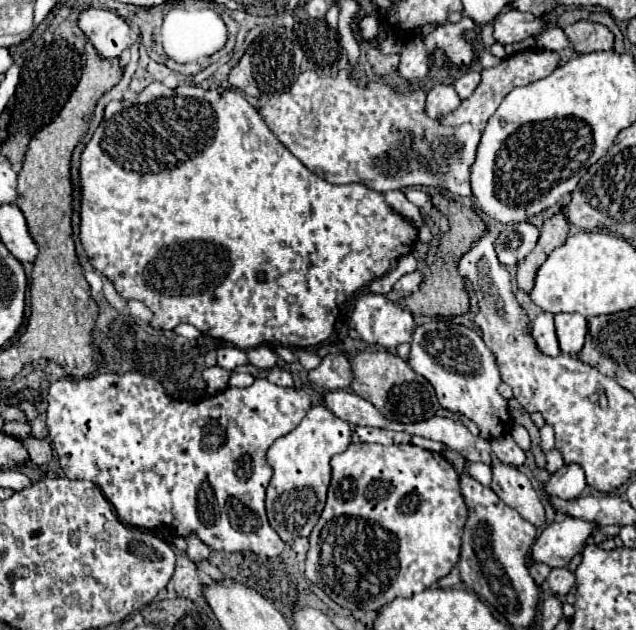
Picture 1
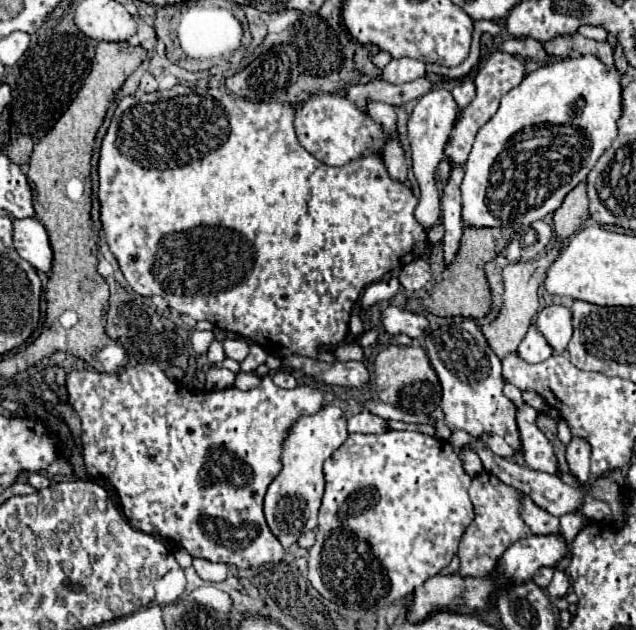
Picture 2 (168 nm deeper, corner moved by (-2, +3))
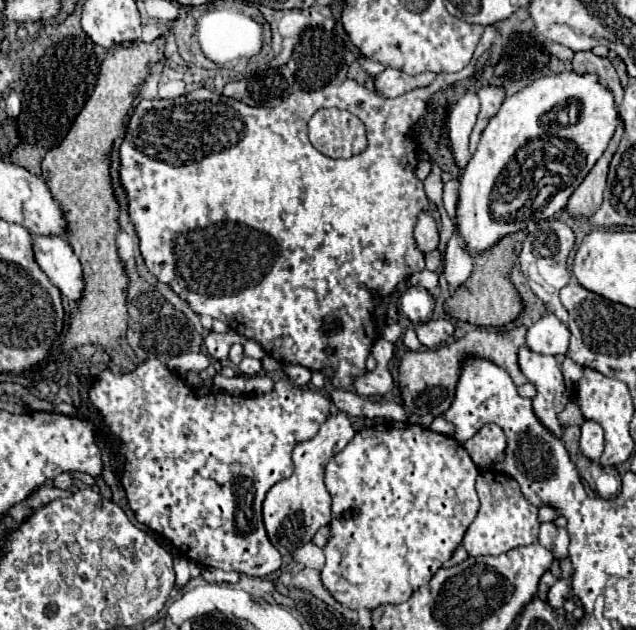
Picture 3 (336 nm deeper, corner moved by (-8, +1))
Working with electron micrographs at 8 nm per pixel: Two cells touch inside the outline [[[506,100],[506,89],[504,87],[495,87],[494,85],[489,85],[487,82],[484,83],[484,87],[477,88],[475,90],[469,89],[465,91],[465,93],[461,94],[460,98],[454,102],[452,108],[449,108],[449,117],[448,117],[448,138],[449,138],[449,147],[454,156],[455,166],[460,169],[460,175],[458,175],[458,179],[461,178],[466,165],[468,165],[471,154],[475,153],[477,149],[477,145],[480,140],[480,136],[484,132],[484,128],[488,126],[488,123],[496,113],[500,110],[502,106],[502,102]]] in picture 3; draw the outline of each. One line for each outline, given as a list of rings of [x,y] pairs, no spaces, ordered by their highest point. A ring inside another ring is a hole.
[[[487,82],[480,89],[476,87],[475,91],[478,94],[481,109],[469,138],[469,150],[471,154],[476,151],[484,128],[488,126],[490,119],[498,113],[502,102],[506,100],[506,89],[504,87],[495,87],[494,85],[489,85]]]
[[[469,89],[465,93],[461,94],[460,98],[454,102],[452,108],[449,108],[449,117],[448,117],[448,138],[449,138],[449,147],[454,156],[455,166],[460,169],[460,175],[458,179],[461,178],[466,165],[468,165],[471,158],[471,151],[469,150],[469,138],[476,124],[477,117],[481,109],[480,100],[478,94],[475,90]]]

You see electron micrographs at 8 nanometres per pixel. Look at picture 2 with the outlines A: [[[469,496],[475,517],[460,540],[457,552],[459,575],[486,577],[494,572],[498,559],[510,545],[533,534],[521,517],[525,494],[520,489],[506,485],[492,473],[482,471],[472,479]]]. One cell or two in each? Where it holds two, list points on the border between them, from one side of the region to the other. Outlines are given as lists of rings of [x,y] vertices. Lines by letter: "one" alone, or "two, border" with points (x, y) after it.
A: one

